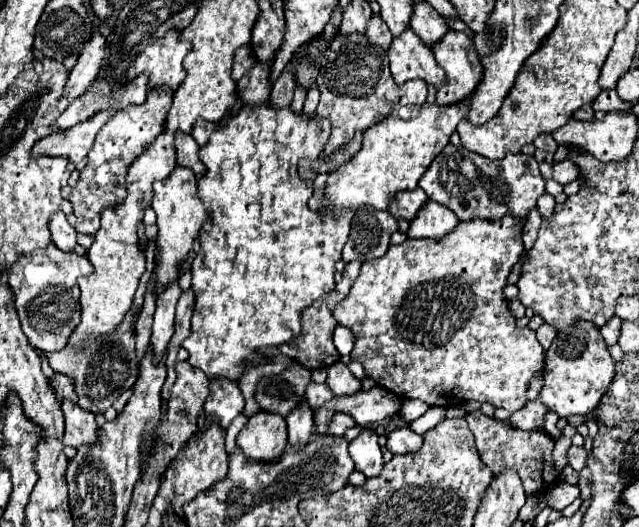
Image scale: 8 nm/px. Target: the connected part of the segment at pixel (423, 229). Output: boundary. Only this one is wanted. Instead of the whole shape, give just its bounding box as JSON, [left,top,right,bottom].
[407,200,459,238]

